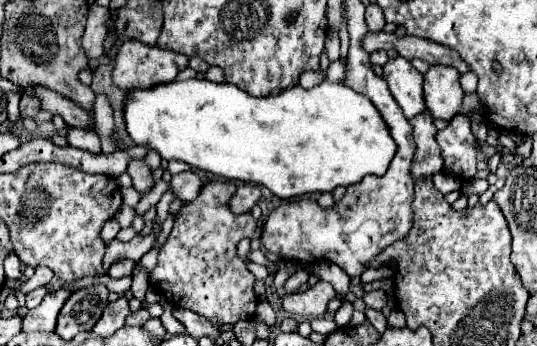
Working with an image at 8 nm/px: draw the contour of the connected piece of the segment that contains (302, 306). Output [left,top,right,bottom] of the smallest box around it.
[282,280,336,320]

